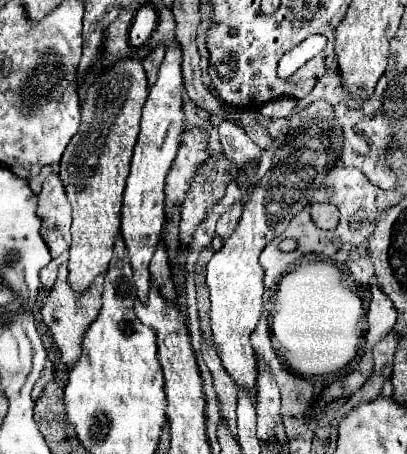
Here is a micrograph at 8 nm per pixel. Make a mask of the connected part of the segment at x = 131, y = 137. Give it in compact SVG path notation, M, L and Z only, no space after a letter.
M119 60L89 88L81 108L79 132L61 158L59 178L73 208L73 242L69 250L69 284L79 296L99 274L107 272L115 238L121 234L121 200L133 146L139 134L141 108L147 100L147 78L139 60Z

